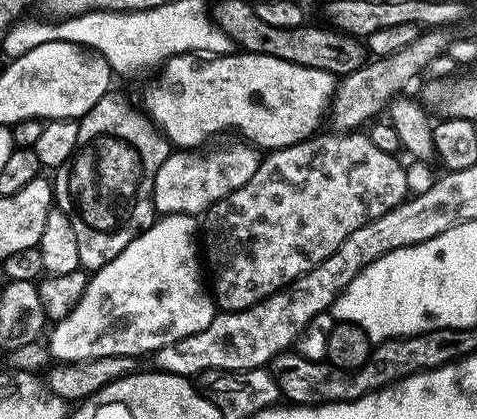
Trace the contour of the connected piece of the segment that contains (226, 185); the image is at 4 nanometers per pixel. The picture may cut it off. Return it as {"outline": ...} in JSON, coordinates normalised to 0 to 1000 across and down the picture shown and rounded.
{"outline":[[[505,348],[507,353],[470,353],[461,363],[440,363],[434,372],[415,372],[388,360],[358,360],[356,375],[344,387],[344,396],[335,396],[335,406],[327,406],[327,434],[323,437],[323,501],[325,508],[342,516],[405,516],[434,506],[447,487],[461,482],[478,463],[486,463],[486,453],[503,453],[503,444],[512,444],[512,434],[520,434],[520,425],[528,425],[528,415],[537,415],[545,389],[543,356],[530,348]]]}

